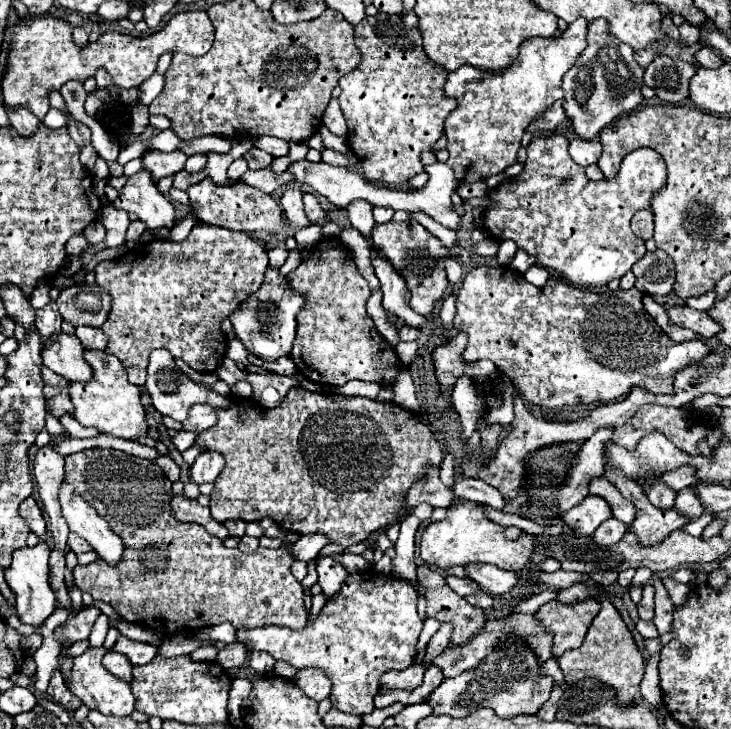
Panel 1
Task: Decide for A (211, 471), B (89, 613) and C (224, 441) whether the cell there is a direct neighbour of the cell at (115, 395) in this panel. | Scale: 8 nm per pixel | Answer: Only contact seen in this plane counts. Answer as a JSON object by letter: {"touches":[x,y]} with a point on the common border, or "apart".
{"A":"apart","B":"apart","C":"apart"}

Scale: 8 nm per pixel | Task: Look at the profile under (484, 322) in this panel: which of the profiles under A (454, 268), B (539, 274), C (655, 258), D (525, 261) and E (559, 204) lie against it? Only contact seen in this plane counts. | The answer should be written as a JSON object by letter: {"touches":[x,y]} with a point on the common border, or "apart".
{"A":{"touches":[462,279]},"B":{"touches":[536,285]},"C":{"touches":[639,290]},"D":{"touches":[515,270]},"E":{"touches":[575,286]}}

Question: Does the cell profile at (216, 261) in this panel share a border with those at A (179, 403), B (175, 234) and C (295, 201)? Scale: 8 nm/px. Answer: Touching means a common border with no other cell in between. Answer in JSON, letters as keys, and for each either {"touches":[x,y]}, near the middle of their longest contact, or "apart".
{"A":{"touches":[151,354]},"B":{"touches":[184,239]},"C":"apart"}

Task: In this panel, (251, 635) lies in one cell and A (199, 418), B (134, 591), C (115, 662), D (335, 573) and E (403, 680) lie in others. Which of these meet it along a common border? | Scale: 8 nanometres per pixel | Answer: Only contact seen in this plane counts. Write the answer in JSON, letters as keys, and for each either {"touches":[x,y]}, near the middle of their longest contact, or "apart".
{"A":"apart","B":{"touches":[275,625]},"C":"apart","D":{"touches":[339,590]},"E":{"touches":[393,669]}}

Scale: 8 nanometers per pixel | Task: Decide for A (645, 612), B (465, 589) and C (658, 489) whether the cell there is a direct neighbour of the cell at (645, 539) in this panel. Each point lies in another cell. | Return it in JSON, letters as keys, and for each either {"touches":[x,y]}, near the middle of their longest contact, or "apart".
{"A":"apart","B":"apart","C":{"touches":[654,505]}}

